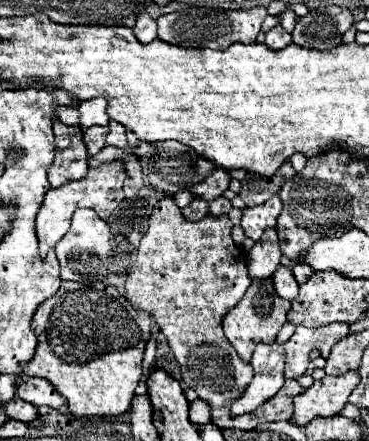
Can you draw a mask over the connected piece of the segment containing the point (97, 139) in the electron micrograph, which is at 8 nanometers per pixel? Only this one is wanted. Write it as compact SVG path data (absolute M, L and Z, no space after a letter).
M92 126L91 137L84 134L83 141L89 154L97 154L105 146L105 134L107 134L107 126Z

